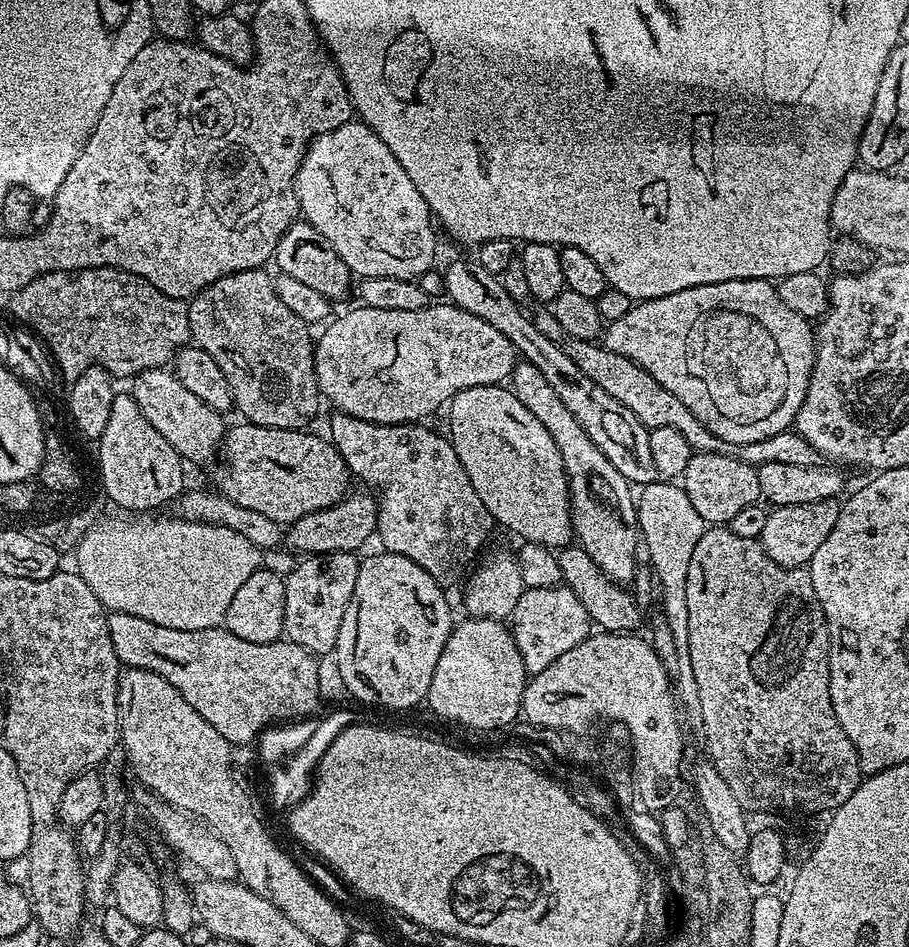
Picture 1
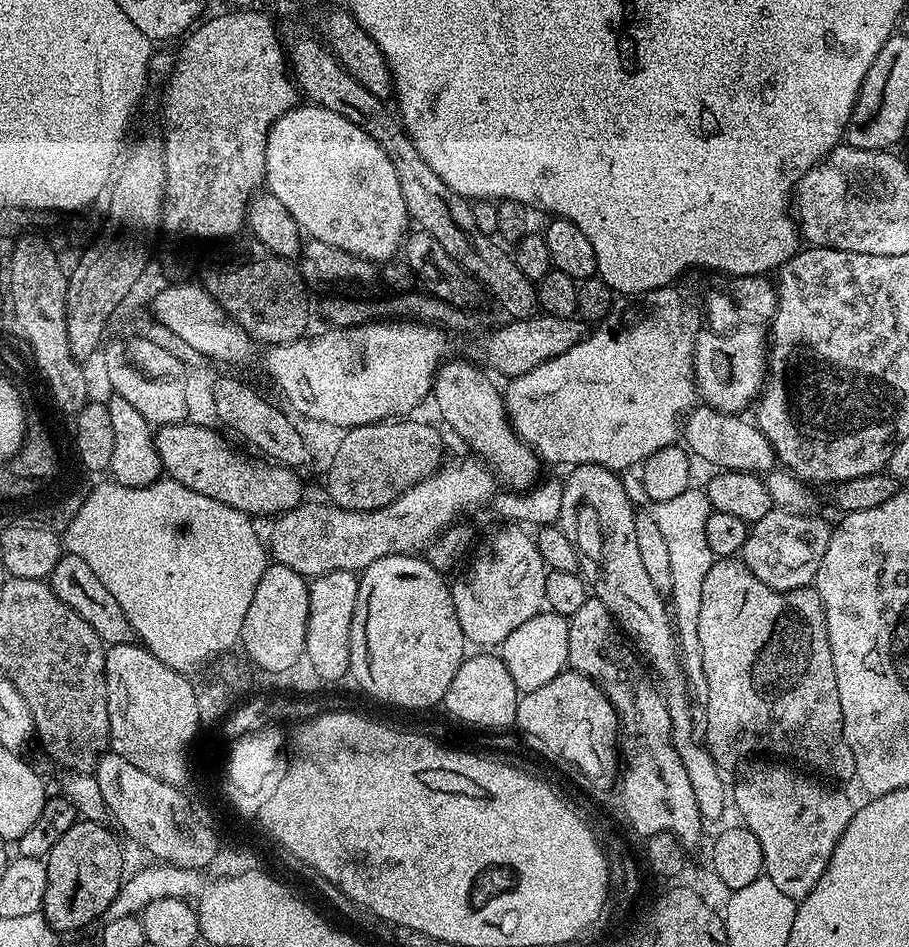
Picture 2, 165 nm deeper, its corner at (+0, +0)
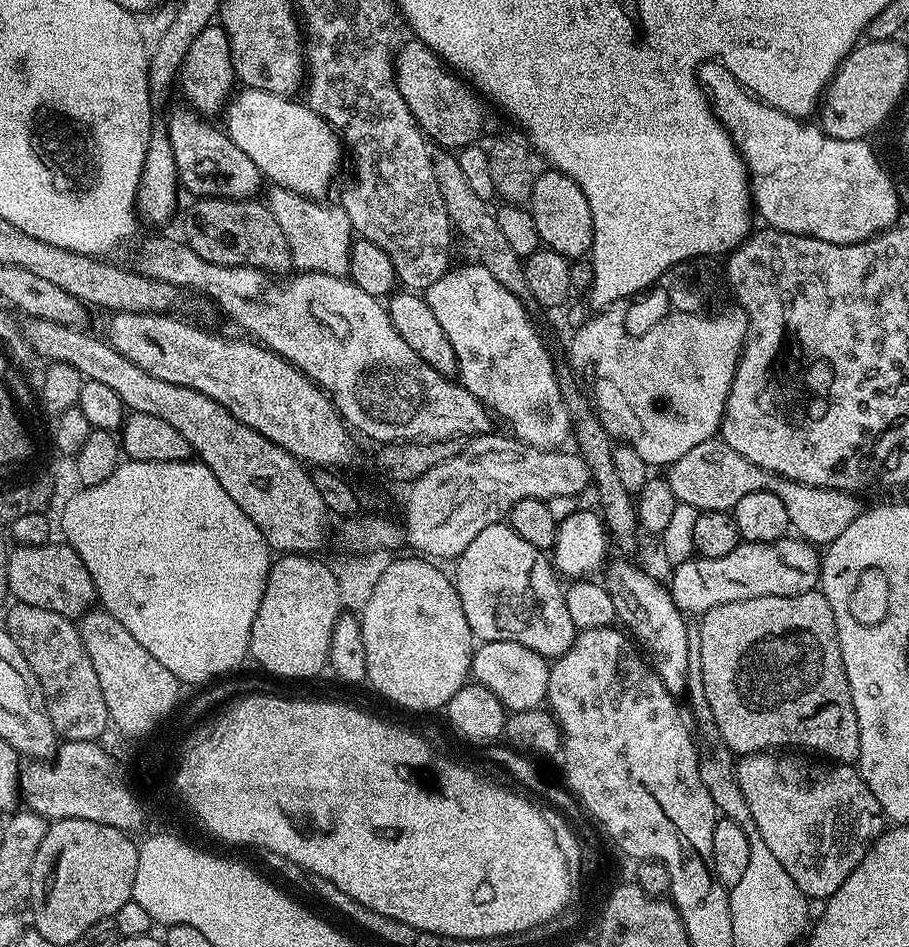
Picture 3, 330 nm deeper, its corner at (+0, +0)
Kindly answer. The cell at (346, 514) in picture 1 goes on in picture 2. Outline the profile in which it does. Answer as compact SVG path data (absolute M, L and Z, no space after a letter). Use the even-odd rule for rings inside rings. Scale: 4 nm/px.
M393 418L382 420L379 424L363 424L347 429L336 444L336 453L328 464L327 499L338 508L369 512L378 510L398 499L403 492L410 490L420 480L425 480L441 467L444 456L444 440L432 424L423 424L416 418Z

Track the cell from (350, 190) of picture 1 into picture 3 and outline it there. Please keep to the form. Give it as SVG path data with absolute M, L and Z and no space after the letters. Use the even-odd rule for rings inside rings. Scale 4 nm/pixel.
M244 88L239 94L233 95L229 99L223 113L223 131L228 137L258 166L261 177L265 181L271 182L277 188L285 188L291 192L297 192L299 196L310 196L313 198L323 197L323 192L332 184L332 179L336 176L336 171L340 168L340 152L342 156L342 140L337 129L322 119L314 110L310 110L307 103L299 99L270 94L266 90L254 90Z

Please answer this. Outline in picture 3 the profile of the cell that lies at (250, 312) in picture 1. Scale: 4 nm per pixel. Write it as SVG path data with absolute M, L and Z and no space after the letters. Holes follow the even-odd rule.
M220 196L193 199L184 216L183 239L198 258L218 266L260 268L269 274L287 273L292 268L292 259L286 234L282 234L267 203L258 201L256 198L224 200Z

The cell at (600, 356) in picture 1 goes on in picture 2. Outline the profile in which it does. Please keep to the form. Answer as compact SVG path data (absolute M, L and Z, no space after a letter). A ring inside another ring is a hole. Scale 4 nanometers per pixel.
M702 404L692 409L688 416L685 417L682 426L682 438L687 451L695 458L699 458L706 462L710 466L714 466L713 469L719 471L730 472L746 472L759 474L767 474L775 469L777 465L776 451L770 446L769 439L762 434L759 427L755 425L753 421L744 420L745 417L735 413L728 413L718 411L708 405Z

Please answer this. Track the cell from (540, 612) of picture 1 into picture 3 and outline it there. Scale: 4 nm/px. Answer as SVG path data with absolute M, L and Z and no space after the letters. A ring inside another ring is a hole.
M486 641L472 653L471 679L486 686L509 713L541 707L548 695L549 661L514 641Z

